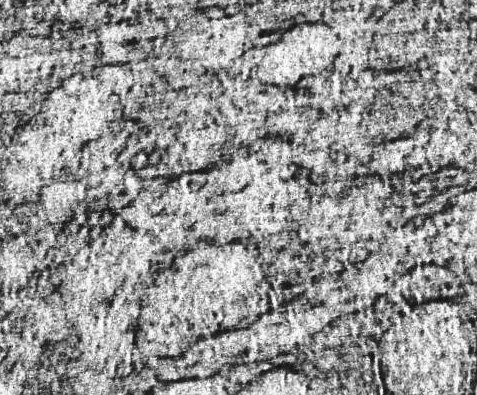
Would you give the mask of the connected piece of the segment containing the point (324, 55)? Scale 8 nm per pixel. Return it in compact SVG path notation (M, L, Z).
M302 23L288 29L276 43L260 49L260 55L256 57L256 71L252 75L256 75L258 83L288 89L294 87L304 75L318 75L326 71L338 57L338 53L340 53L340 41L326 25Z

